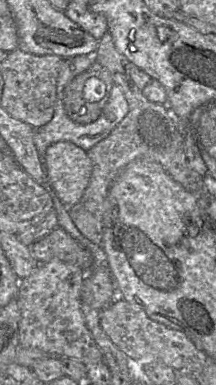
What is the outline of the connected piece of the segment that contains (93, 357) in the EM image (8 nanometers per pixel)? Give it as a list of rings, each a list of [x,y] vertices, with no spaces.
[[[52,259],[20,280],[17,294],[21,311],[19,346],[39,349],[50,356],[76,359],[85,365],[104,362],[103,353],[87,328],[81,310],[81,287],[86,276],[84,270]]]

